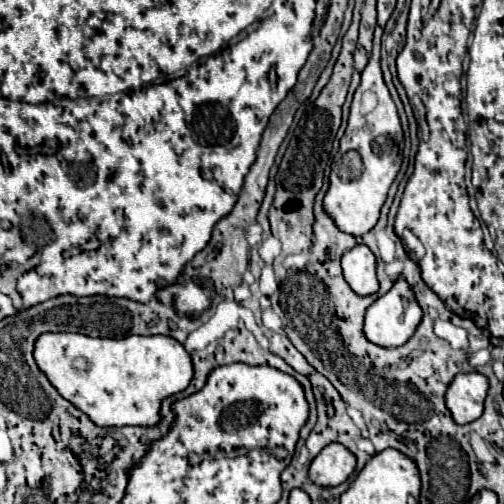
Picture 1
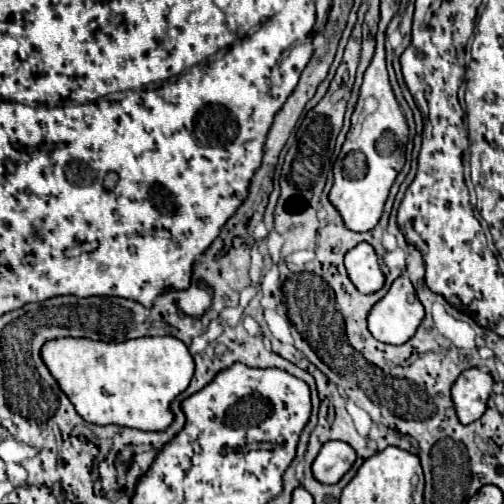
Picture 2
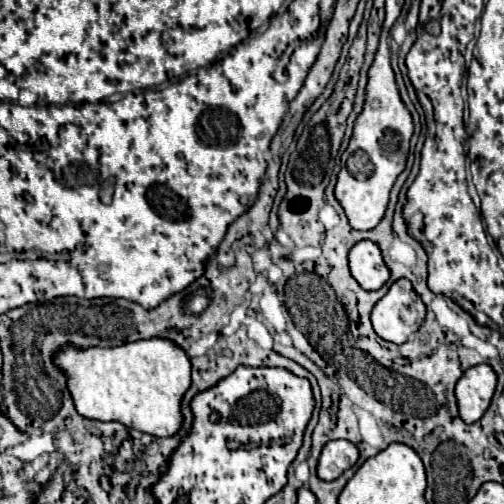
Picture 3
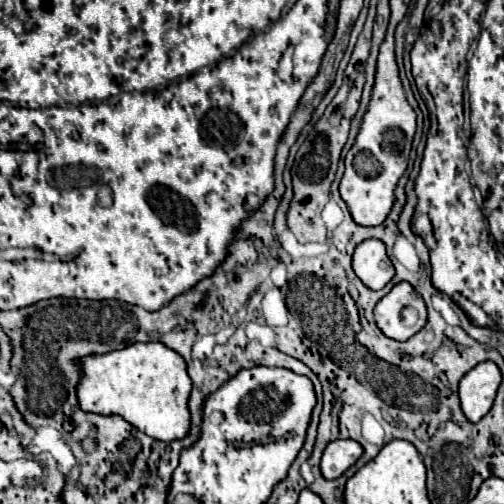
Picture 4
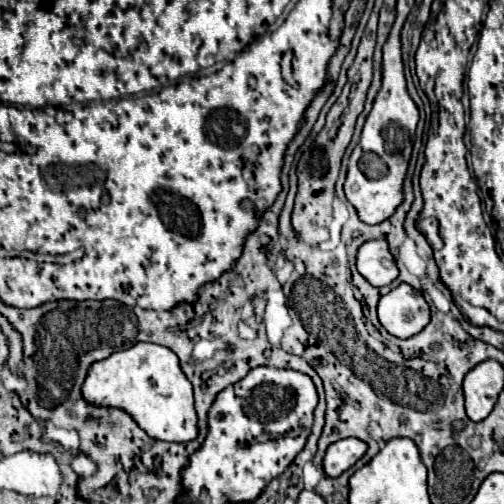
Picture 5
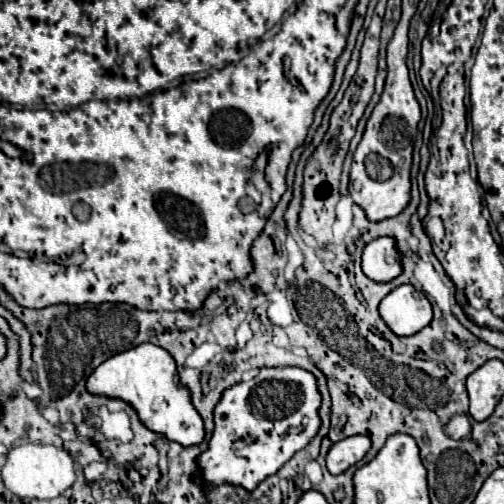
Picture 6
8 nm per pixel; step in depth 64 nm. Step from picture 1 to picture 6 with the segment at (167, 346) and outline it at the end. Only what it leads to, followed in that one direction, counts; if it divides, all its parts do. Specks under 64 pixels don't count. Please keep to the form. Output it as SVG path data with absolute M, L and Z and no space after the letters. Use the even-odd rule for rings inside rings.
M142 343L110 356L88 376L86 390L94 396L124 400L138 412L140 422L148 430L164 436L166 440L178 442L182 446L200 444L204 440L204 424L200 414L192 406L190 390L180 382L174 358L159 346Z

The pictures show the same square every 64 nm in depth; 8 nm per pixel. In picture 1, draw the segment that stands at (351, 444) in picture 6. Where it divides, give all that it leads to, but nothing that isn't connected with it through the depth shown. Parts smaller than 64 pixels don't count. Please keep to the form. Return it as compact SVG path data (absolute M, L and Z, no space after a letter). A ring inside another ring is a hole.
M328 444L328 448L324 448L324 452L316 456L316 460L312 460L308 478L318 486L332 488L346 482L354 468L356 458L352 452L348 452L348 448L344 448L342 444Z

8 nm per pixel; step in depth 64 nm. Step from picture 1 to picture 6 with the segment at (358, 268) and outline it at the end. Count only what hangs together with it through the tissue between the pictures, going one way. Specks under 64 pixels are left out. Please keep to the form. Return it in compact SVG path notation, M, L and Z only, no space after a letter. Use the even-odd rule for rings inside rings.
M376 238L362 250L362 272L374 282L390 282L402 274L400 254L392 238Z

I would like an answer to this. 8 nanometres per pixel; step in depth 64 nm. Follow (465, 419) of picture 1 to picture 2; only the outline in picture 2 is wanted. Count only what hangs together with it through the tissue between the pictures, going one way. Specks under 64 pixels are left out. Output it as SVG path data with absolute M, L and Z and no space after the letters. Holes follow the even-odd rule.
M480 368L464 370L458 376L452 386L452 402L456 408L456 416L462 424L470 424L484 414L492 386L492 376Z

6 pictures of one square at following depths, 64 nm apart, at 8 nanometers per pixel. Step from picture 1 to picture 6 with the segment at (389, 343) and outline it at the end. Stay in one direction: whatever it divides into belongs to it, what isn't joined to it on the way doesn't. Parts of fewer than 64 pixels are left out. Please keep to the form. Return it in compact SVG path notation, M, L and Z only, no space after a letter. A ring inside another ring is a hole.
M402 284L380 302L380 316L396 336L412 336L430 324L432 306L424 292Z

